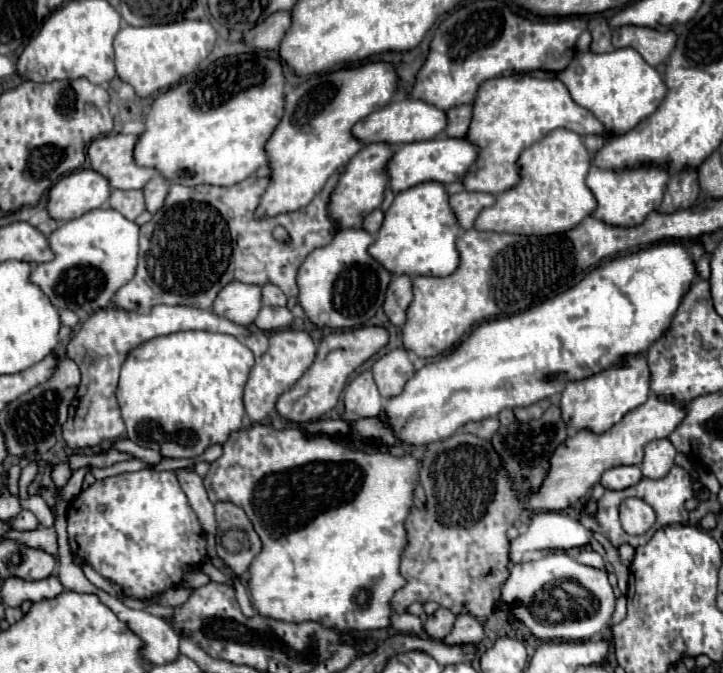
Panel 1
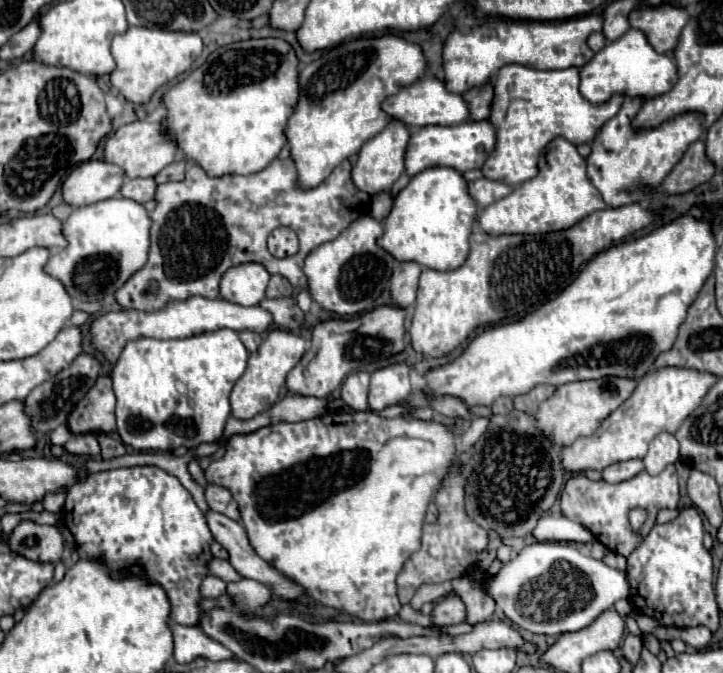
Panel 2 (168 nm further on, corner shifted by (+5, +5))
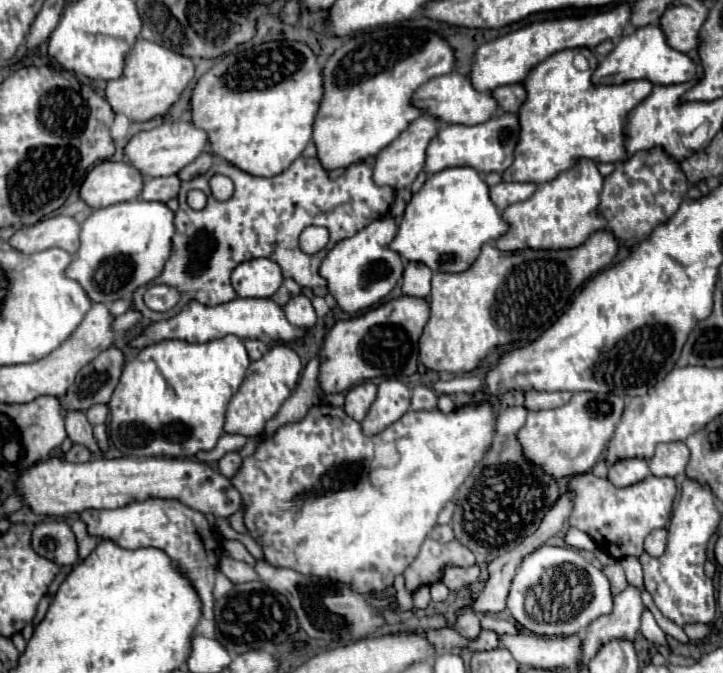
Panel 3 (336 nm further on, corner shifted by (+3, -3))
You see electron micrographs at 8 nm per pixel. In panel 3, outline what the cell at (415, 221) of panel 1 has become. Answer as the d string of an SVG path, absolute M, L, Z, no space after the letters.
M452 167L452 169L444 169L440 173L430 175L422 185L422 189L416 195L412 195L402 215L398 233L390 243L390 249L396 251L406 261L426 263L426 267L430 267L432 271L462 273L476 261L476 257L480 255L480 247L486 241L498 239L506 229L508 225L504 223L500 209L490 201L488 185L484 183L482 175L476 173L472 167Z

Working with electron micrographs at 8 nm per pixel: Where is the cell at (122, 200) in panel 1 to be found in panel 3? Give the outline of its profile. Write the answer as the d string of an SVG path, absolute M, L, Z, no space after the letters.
M176 175L170 177L156 177L156 179L146 179L142 187L140 199L144 201L160 201L166 203L168 199L176 197L180 189L180 179Z

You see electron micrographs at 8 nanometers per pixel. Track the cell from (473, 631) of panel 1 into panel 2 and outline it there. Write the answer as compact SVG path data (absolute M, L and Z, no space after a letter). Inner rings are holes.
M462 577L460 581L452 581L454 589L466 603L466 613L468 613L468 623L476 625L476 623L482 623L482 621L488 621L496 609L496 603L494 599L488 595L486 589L480 589L480 585L476 585L470 577ZM456 583L462 583L462 585L456 585Z

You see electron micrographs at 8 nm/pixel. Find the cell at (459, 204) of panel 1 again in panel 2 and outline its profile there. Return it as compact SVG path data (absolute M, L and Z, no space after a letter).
M478 179L470 183L470 193L480 207L488 207L490 203L510 195L512 189L514 189L512 185L502 181L492 181L492 179Z

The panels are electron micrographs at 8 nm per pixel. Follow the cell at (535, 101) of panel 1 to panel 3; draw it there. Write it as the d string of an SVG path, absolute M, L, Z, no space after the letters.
M590 49L580 51L588 63L590 69L578 71L572 63L576 51L558 51L538 63L534 69L530 69L530 75L522 79L524 91L526 91L526 101L522 103L518 111L518 121L520 121L520 135L518 135L518 145L514 151L514 163L510 169L502 173L502 181L514 181L514 183L546 183L550 179L556 179L562 171L570 169L580 157L592 159L594 163L616 163L622 161L626 151L624 151L624 121L626 115L632 107L636 107L648 93L652 91L652 83L642 79L642 81L626 81L620 85L592 85L590 77L598 65L598 59Z

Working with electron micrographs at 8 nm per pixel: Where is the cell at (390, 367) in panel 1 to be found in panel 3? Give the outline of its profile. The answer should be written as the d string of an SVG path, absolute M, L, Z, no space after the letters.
M388 379L378 385L378 395L362 421L362 429L366 435L376 435L386 429L390 423L398 421L410 409L410 389L406 383L398 379Z

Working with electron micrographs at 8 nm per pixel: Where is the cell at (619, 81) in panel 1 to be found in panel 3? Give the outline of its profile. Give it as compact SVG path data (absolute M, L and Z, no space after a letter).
M646 25L622 37L622 41L614 47L614 51L606 55L596 67L592 75L592 83L594 85L618 85L618 83L626 83L632 79L648 79L654 85L680 85L680 83L694 81L696 71L698 67L688 55L668 47L666 37L658 25Z

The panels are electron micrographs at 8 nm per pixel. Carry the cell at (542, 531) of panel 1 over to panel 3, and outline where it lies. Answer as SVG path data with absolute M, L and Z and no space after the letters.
M568 529L568 533L564 535L564 541L566 541L566 545L570 545L574 549L582 549L582 551L594 551L596 549L596 543L586 533L582 533L580 529Z

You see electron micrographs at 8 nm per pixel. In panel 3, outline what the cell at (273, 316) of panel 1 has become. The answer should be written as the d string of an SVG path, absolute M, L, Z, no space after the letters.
M296 295L294 299L290 299L290 303L284 305L284 311L286 311L286 319L302 331L308 331L316 323L316 313L312 309L312 303L304 295Z

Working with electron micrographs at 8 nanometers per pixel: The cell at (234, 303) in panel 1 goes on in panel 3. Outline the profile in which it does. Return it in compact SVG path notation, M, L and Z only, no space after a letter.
M250 259L232 271L232 287L238 297L268 299L282 285L280 267L270 259Z

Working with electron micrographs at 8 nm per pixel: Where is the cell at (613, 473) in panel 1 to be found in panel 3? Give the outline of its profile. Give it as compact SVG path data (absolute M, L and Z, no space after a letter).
M626 459L626 461L618 461L608 471L608 479L616 487L634 485L634 483L646 479L648 475L650 475L650 469L648 469L648 461L646 459Z

